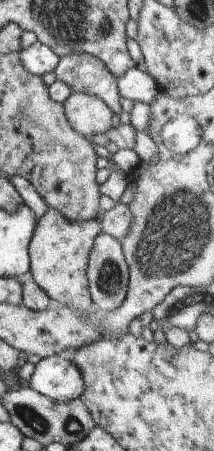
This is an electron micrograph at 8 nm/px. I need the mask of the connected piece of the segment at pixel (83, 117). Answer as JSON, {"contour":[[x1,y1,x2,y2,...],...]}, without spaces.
{"contour":[[72,92,61,106,71,129,84,138,103,134,112,126,113,112,96,95]]}

